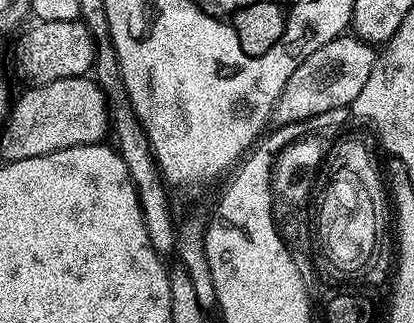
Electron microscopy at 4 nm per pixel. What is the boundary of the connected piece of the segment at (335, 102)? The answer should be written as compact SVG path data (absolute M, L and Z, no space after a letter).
M341 36L330 40L330 44L322 44L318 52L302 60L294 70L294 76L286 82L282 96L278 96L272 109L272 122L277 127L289 128L299 122L311 123L313 118L331 110L351 107L358 92L365 87L366 80L370 80L377 57L377 51L369 43L355 36Z

